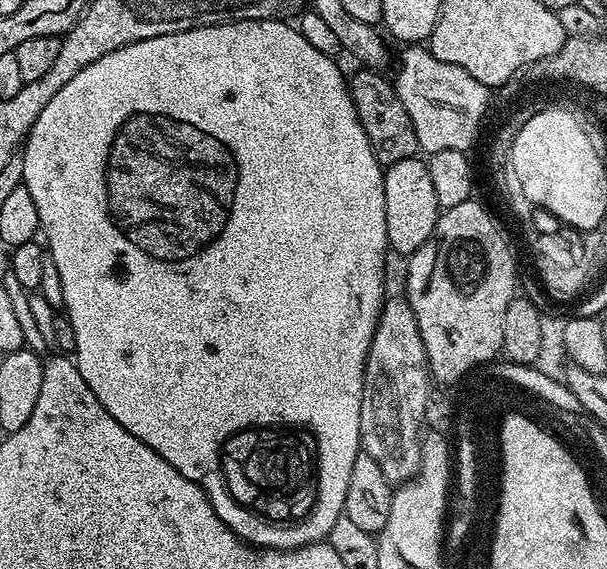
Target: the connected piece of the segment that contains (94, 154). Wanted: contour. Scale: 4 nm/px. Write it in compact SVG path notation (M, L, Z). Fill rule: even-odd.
M234 19L230 23L211 23L209 27L195 27L179 31L173 35L159 35L150 37L146 41L138 41L126 45L122 49L114 49L106 53L106 57L98 57L94 65L86 65L58 93L54 93L54 98L50 100L50 105L38 113L38 121L34 121L32 132L22 144L22 154L24 164L22 173L24 174L23 186L30 189L30 198L38 208L38 221L40 222L40 231L42 232L43 242L46 244L46 251L58 265L58 277L62 277L62 297L64 298L63 310L68 311L68 319L72 322L72 332L70 338L75 343L74 362L78 373L82 373L82 381L90 385L94 397L102 401L106 413L126 429L138 441L150 445L154 453L158 453L182 477L200 484L200 488L206 493L214 513L218 517L227 520L230 515L230 508L224 491L218 487L219 471L216 471L216 447L220 444L220 439L232 431L232 427L244 427L244 423L268 423L268 419L285 419L294 421L303 427L309 427L312 435L320 435L320 467L324 467L324 476L320 478L320 503L316 506L316 515L308 519L300 527L291 527L291 529L281 529L281 527L268 527L262 525L262 521L247 520L246 526L252 536L250 542L252 546L261 549L271 549L274 551L295 551L297 547L305 547L308 543L318 543L329 538L334 523L338 521L340 515L344 513L344 502L346 501L346 489L350 486L350 472L354 466L354 457L362 453L360 445L360 418L362 417L362 381L364 380L364 362L370 349L370 341L374 337L376 323L380 320L380 309L386 302L384 295L384 258L390 255L388 238L386 237L386 197L384 196L384 172L385 168L380 166L379 161L374 157L374 149L362 129L362 121L354 109L352 94L348 91L349 80L346 75L340 72L340 67L335 62L333 56L326 53L318 53L306 37L295 26L291 27L291 22L282 19Z

